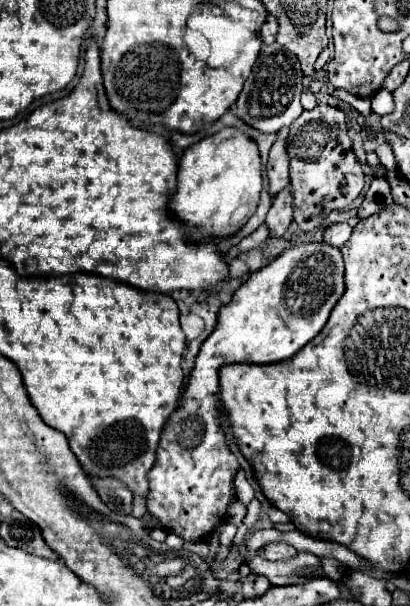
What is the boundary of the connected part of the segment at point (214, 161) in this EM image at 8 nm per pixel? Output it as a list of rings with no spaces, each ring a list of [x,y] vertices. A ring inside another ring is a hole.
[[[224,127],[214,135],[190,145],[178,167],[178,189],[172,197],[172,211],[186,225],[190,225],[196,237],[216,235],[228,237],[242,229],[254,215],[262,191],[262,163],[256,141],[236,127]]]

